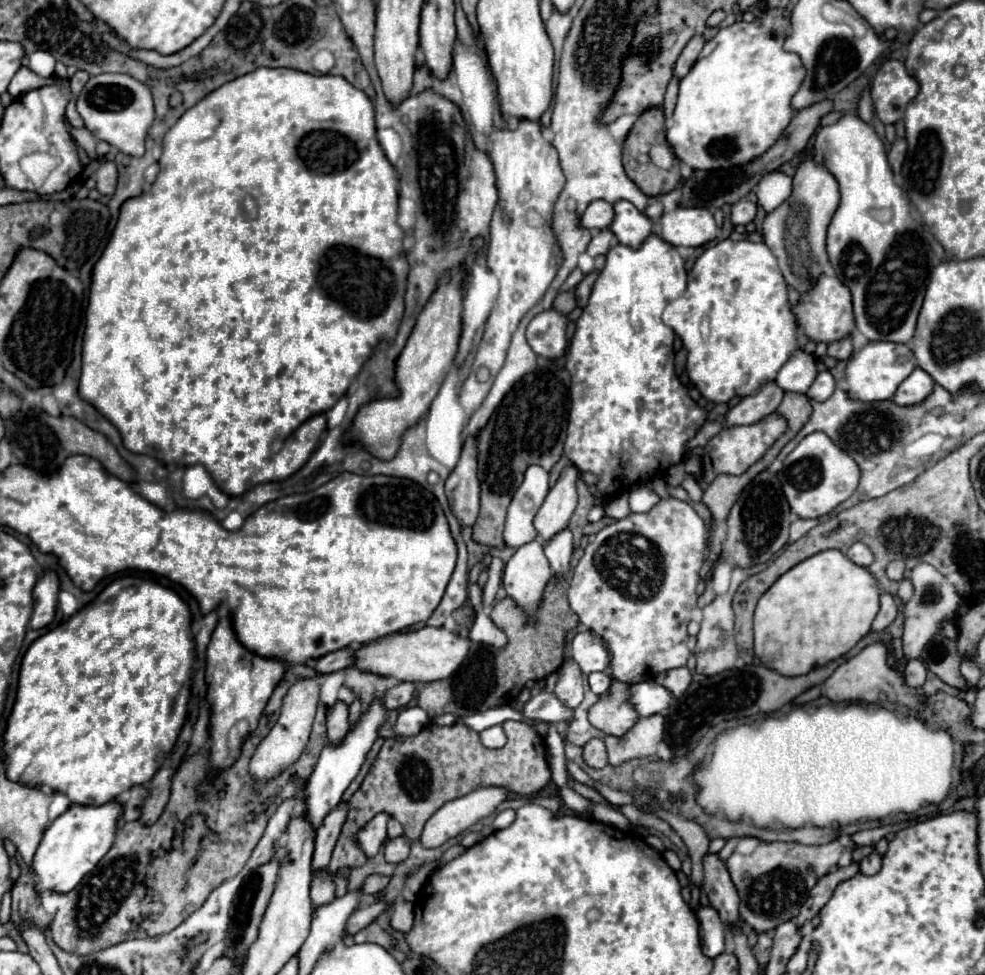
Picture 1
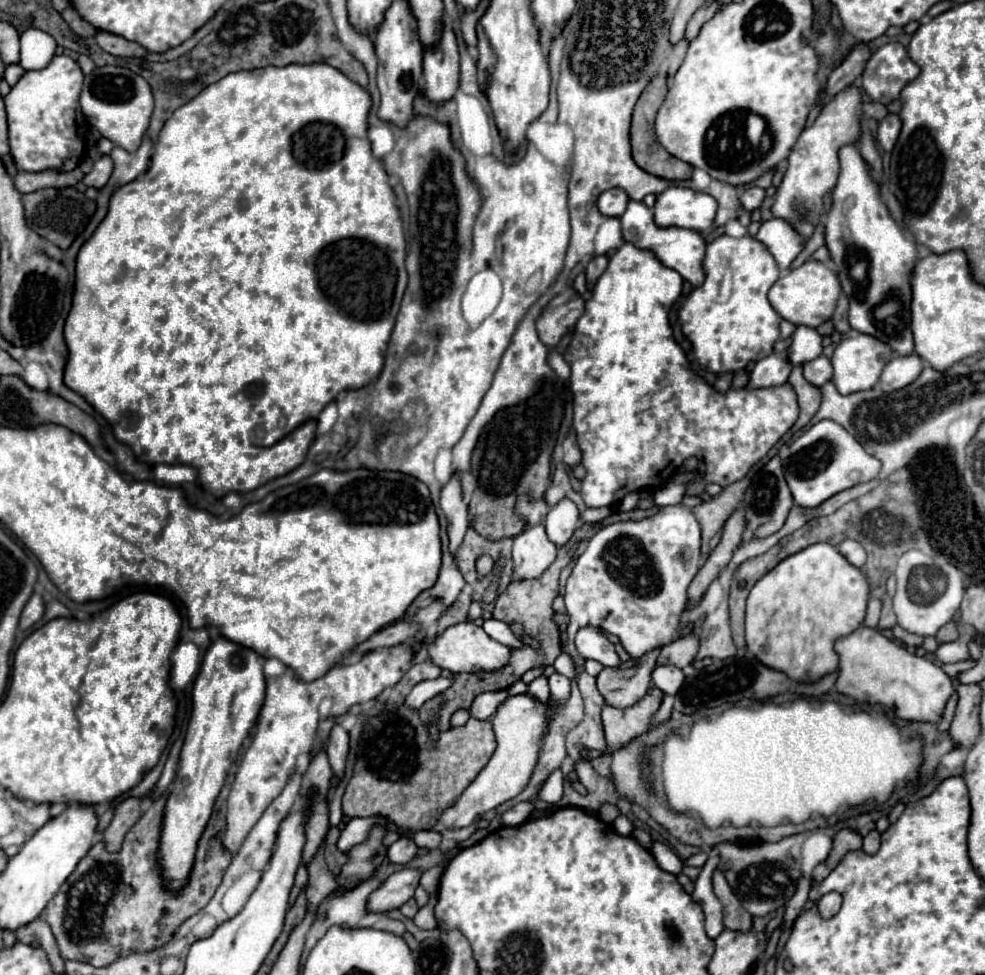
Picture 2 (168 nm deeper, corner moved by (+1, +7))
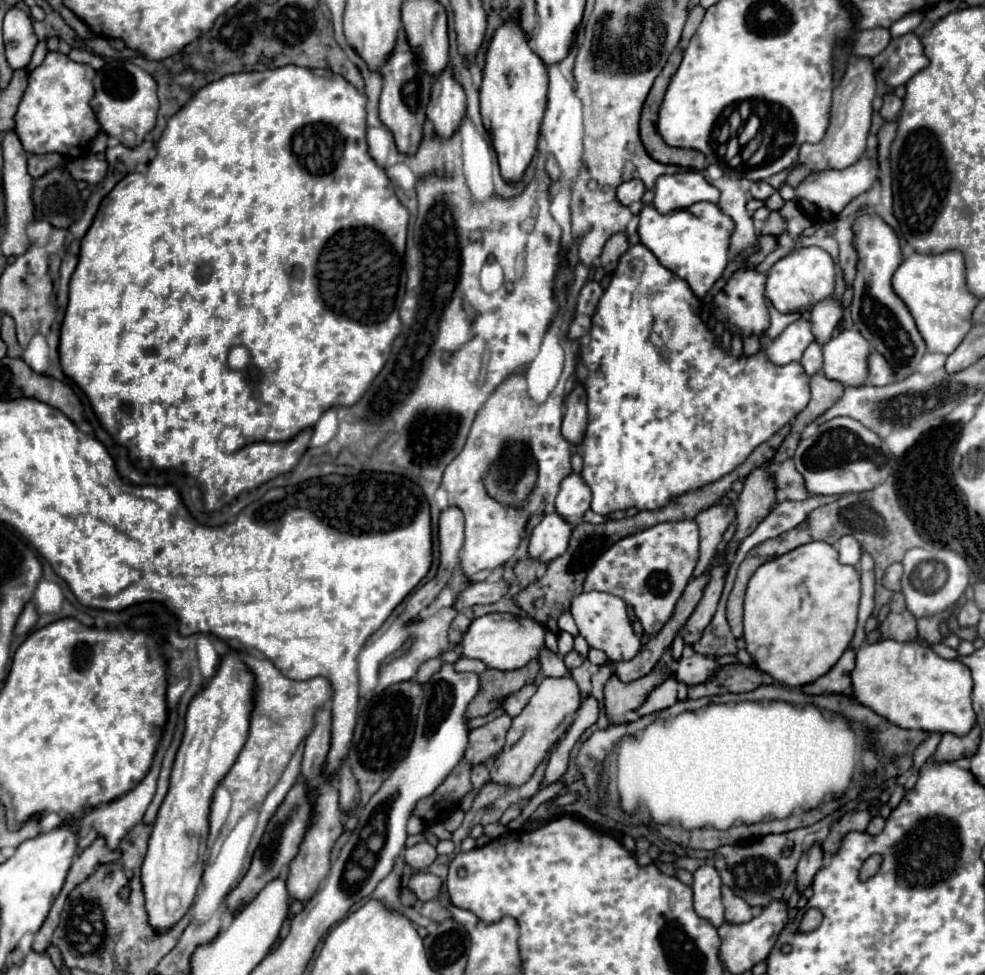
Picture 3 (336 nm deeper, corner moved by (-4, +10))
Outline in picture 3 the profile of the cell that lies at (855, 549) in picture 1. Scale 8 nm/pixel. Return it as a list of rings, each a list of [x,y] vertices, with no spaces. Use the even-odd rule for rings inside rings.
[[[843,536],[837,544],[837,552],[839,552],[839,562],[843,564],[855,566],[861,560],[861,544],[853,536]]]

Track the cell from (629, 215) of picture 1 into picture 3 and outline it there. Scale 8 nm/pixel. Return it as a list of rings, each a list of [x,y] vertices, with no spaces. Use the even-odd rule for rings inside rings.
[[[699,204],[699,216],[691,214],[691,210],[659,214],[653,206],[643,206],[637,226],[641,242],[657,256],[663,266],[681,276],[699,300],[707,296],[707,292],[713,288],[713,284],[719,280],[725,266],[729,264],[727,252],[731,230],[733,222],[717,206],[707,204]]]

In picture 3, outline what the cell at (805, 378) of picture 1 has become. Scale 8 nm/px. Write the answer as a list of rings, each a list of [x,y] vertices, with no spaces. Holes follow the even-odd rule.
[[[833,296],[827,298],[827,302],[821,302],[819,306],[815,306],[811,310],[811,332],[815,336],[815,342],[819,344],[827,344],[831,340],[831,334],[837,326],[837,322],[843,316],[843,308],[841,302],[835,300]]]

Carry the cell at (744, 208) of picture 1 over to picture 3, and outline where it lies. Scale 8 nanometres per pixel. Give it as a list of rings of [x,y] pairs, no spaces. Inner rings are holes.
[[[753,182],[751,188],[749,188],[749,192],[751,192],[751,196],[757,198],[757,200],[767,200],[767,198],[775,192],[775,188],[769,186],[767,182]]]

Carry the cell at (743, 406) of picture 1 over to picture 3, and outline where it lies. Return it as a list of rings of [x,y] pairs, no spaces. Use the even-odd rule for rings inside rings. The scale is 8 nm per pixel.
[[[797,320],[785,328],[785,332],[775,338],[767,348],[765,354],[775,366],[785,366],[791,362],[799,362],[805,348],[813,342],[811,326],[807,320]]]

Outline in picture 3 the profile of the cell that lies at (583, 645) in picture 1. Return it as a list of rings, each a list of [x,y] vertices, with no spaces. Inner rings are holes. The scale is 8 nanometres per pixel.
[[[583,592],[573,598],[571,614],[579,628],[579,634],[583,632],[583,638],[587,640],[587,644],[591,648],[603,650],[611,662],[631,660],[641,650],[641,640],[635,636],[635,632],[631,628],[627,604],[621,598],[615,598],[615,596],[603,594],[603,592]]]

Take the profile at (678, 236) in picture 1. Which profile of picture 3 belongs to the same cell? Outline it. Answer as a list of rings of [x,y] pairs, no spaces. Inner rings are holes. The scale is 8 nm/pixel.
[[[681,172],[657,178],[653,206],[661,214],[685,210],[697,202],[719,202],[719,190],[711,186],[699,172]]]

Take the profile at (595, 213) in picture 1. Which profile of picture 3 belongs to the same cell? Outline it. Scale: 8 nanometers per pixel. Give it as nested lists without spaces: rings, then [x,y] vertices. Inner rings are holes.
[[[629,180],[629,182],[623,182],[619,188],[617,188],[617,200],[623,204],[623,206],[631,206],[635,202],[641,200],[645,192],[645,186],[643,182],[639,180]]]

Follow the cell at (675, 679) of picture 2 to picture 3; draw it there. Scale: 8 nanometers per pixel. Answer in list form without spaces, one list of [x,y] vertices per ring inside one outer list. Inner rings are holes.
[[[685,654],[679,662],[677,662],[677,672],[675,678],[687,686],[691,684],[701,684],[711,676],[711,670],[717,668],[717,662],[701,656],[701,654]]]

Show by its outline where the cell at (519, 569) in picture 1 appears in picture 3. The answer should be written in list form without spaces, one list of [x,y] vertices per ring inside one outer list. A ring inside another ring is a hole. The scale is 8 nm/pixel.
[[[545,514],[543,520],[533,528],[529,538],[529,556],[535,562],[551,562],[559,558],[569,544],[573,526],[563,522],[559,514]]]

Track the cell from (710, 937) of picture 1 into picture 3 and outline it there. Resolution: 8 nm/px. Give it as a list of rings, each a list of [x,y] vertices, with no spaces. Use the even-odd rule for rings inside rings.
[[[713,864],[701,866],[693,874],[693,900],[695,900],[695,912],[709,920],[715,928],[719,928],[723,918],[723,904],[721,904],[721,876]]]

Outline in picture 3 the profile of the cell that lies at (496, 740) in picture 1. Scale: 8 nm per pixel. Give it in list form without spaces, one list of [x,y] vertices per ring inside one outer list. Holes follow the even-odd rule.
[[[543,678],[537,686],[537,692],[523,708],[523,712],[513,718],[513,724],[507,732],[507,744],[503,752],[495,758],[489,770],[489,780],[509,788],[525,784],[533,776],[535,768],[543,762],[551,746],[565,736],[567,728],[573,724],[579,706],[581,706],[579,688],[573,678]]]

